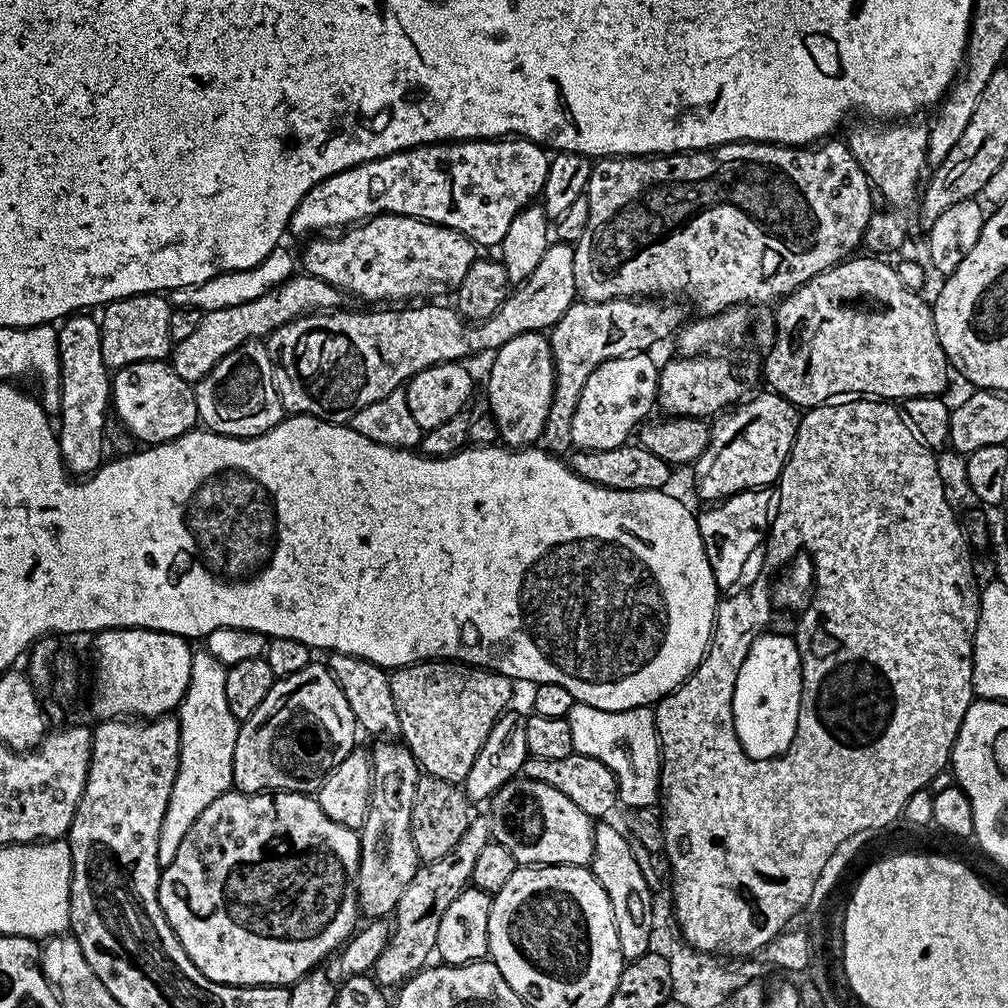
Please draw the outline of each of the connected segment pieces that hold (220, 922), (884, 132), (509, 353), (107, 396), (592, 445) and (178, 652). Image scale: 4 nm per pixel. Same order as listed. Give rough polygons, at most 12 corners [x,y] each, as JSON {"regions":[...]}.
{"regions":[[[223,792],[158,902],[219,984],[291,986],[357,931],[360,834]],[[864,122],[846,136],[897,214],[917,207],[928,128]],[[549,337],[496,351],[487,411],[509,448],[535,445],[556,371]],[[99,319],[58,328],[65,468],[105,463],[112,382]],[[602,362],[578,398],[576,448],[614,450],[649,419],[658,364]],[[149,628],[95,633],[96,718],[175,713],[193,645]]]}

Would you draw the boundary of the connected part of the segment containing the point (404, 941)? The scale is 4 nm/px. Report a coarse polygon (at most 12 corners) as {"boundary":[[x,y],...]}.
{"boundary":[[473,815],[458,845],[417,867],[372,969],[383,987],[429,963],[446,907],[491,841]]}

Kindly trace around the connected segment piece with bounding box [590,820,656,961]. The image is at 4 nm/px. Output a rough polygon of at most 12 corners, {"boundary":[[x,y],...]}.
{"boundary":[[593,827],[590,871],[610,898],[625,961],[645,956],[652,893],[628,836]]}

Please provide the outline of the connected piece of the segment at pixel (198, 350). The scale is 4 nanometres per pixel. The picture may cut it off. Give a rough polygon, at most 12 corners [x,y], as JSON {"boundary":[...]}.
{"boundary":[[293,274],[222,310],[170,353],[195,386],[226,354],[298,316],[343,309],[346,293]]}

